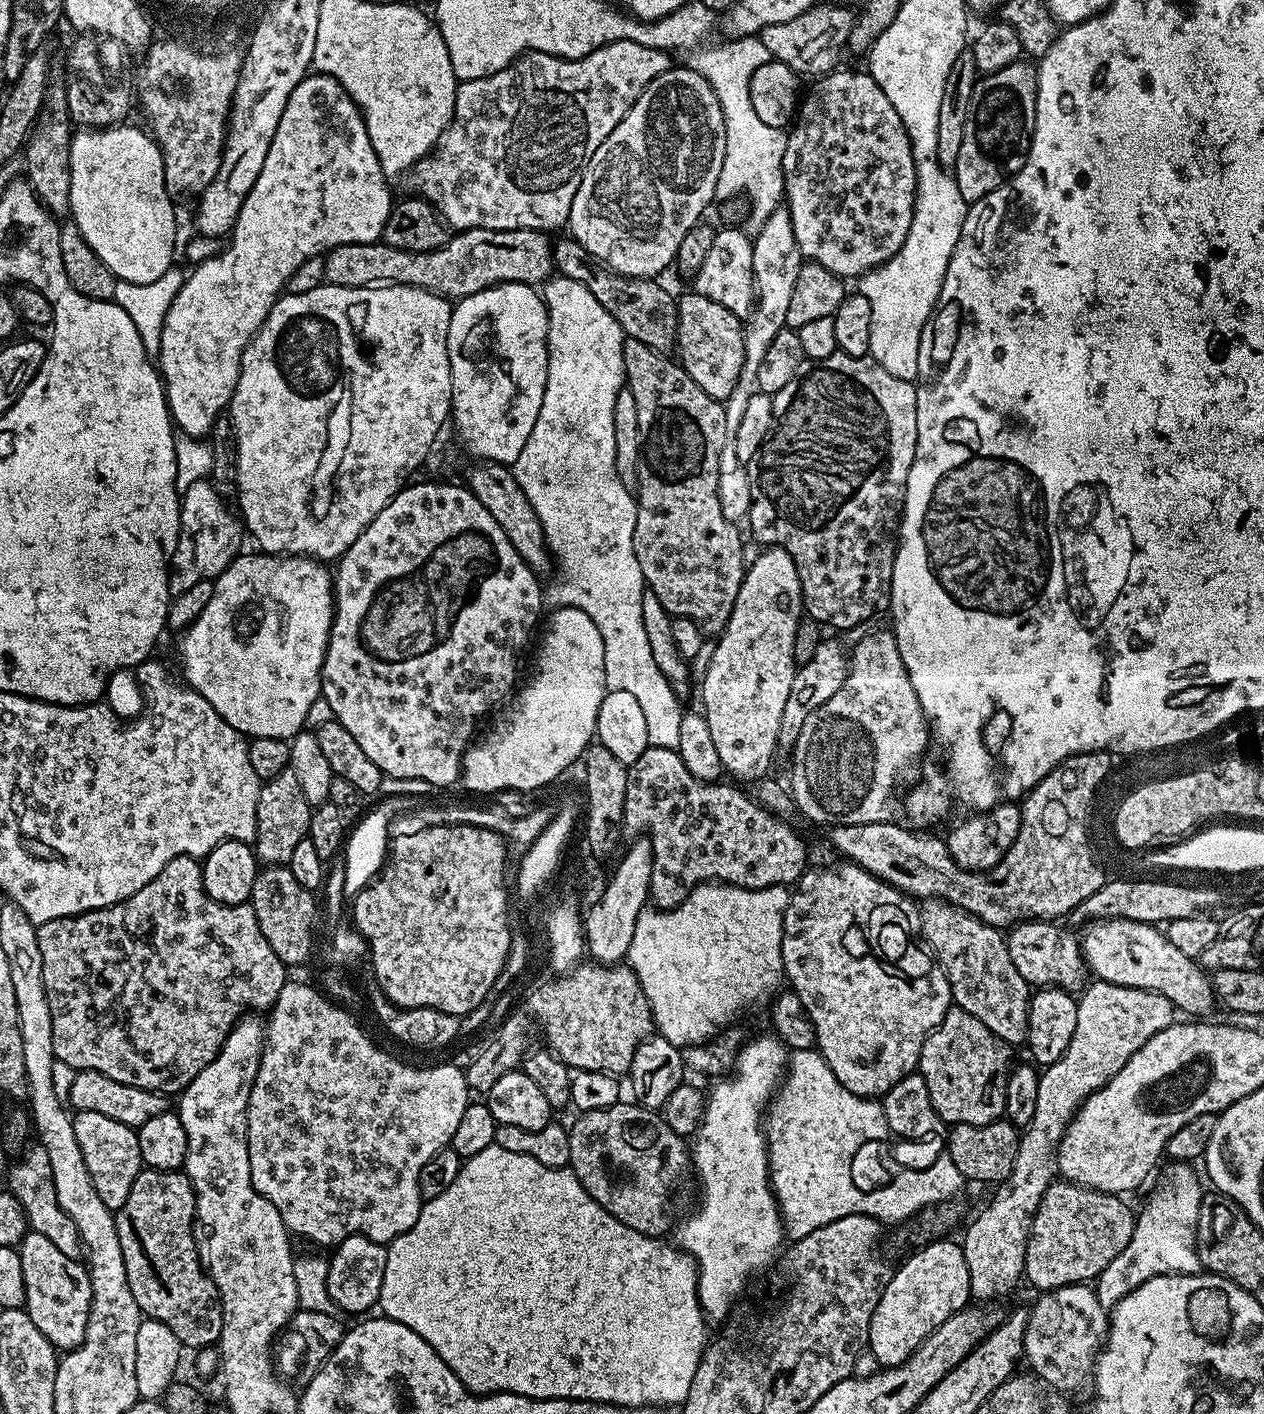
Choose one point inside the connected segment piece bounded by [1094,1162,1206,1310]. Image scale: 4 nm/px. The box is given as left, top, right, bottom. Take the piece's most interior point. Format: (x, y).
(1164, 1241)

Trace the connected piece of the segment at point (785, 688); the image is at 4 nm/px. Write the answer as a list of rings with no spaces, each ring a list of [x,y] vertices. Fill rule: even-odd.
[[[765,547],[757,560],[747,565],[734,610],[716,640],[709,670],[698,684],[706,726],[729,777],[732,775],[740,780],[755,782],[771,773],[768,771],[772,768],[772,759],[778,756],[776,743],[778,730],[782,726],[782,710],[786,707],[786,698],[790,695],[790,685],[794,683],[798,667],[794,658],[794,634],[798,634],[803,607],[804,596],[800,592],[794,558],[790,558],[790,554],[781,548]]]

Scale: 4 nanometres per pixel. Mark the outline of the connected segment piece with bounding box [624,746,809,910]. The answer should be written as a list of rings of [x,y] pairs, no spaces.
[[[649,746],[642,754],[642,758],[638,758],[635,762],[628,765],[624,831],[628,834],[646,833],[648,839],[652,841],[652,887],[650,889],[650,900],[657,909],[671,910],[677,908],[686,899],[692,889],[697,888],[700,884],[707,884],[709,882],[733,884],[739,888],[765,888],[766,886],[774,886],[775,884],[792,886],[804,875],[806,869],[809,867],[809,845],[807,843],[804,844],[803,838],[788,825],[789,821],[787,819],[768,812],[762,805],[756,803],[747,791],[739,792],[738,789],[731,788],[730,785],[724,783],[707,784],[698,778],[694,778],[694,774],[690,774],[690,770],[686,770],[686,762],[682,762],[682,758],[674,748],[654,748]]]

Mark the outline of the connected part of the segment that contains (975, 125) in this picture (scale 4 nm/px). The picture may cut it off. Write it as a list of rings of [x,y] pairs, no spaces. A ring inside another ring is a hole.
[[[1017,62],[1002,66],[1002,70],[981,75],[972,95],[970,114],[966,122],[966,138],[962,138],[962,150],[954,169],[958,194],[969,202],[984,200],[986,194],[998,190],[1024,164],[1028,147],[1032,145],[1032,131],[1036,125],[1036,68]]]

